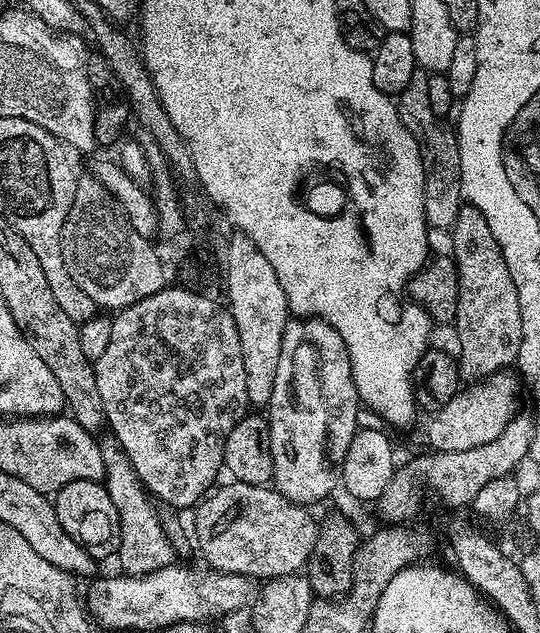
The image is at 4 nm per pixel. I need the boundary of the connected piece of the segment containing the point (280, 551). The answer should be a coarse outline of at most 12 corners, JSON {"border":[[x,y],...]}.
{"border":[[237,480],[198,502],[193,537],[214,570],[298,574],[316,518]]}

